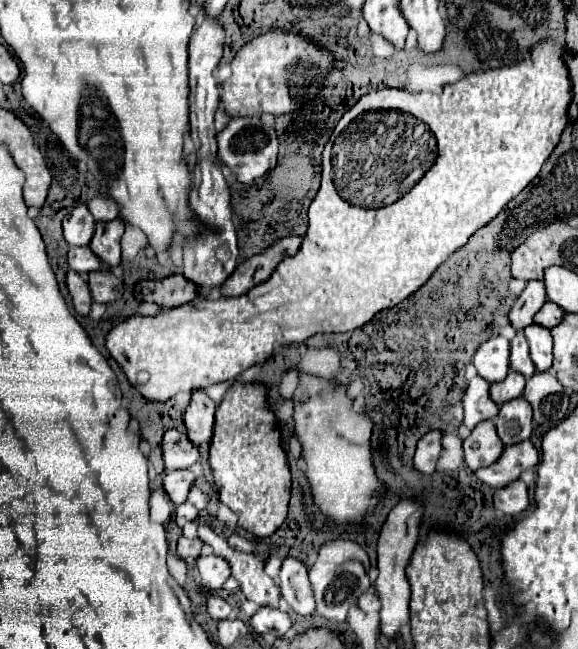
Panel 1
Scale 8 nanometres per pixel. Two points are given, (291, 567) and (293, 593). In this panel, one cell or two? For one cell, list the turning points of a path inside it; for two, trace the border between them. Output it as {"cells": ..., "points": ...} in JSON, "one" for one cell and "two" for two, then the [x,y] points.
{"cells":"one","points":[[283,577]]}

